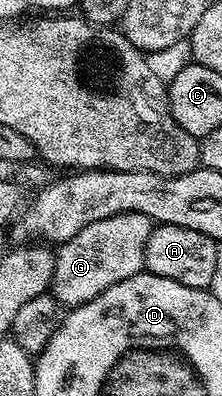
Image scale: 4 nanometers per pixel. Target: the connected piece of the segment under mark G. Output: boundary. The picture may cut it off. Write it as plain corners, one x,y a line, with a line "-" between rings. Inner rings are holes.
115,213
112,217
98,219
90,227
82,227
74,239
63,242
55,250
56,262
50,293
64,307
84,305
102,295
110,287
130,279
144,269
146,243
150,239
154,222
145,213

